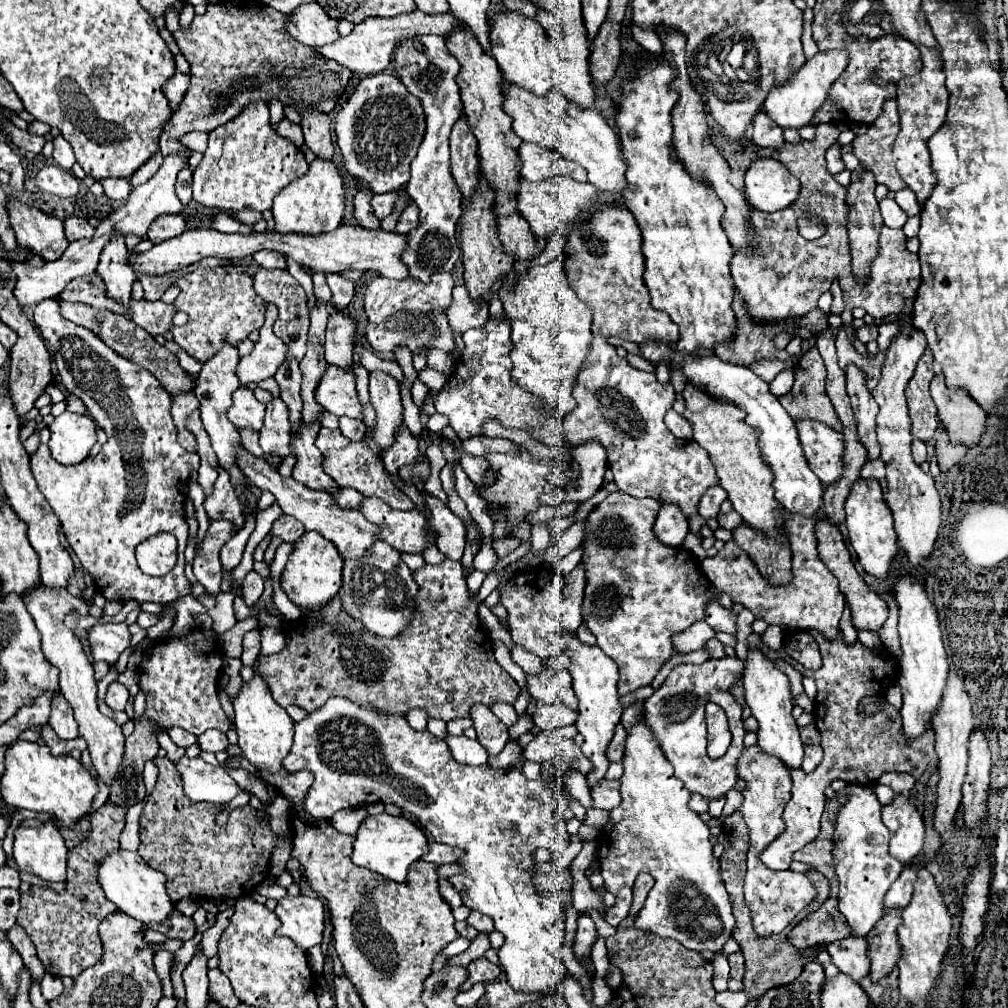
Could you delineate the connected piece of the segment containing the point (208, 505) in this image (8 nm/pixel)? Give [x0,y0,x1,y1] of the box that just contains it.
[203,468,243,528]

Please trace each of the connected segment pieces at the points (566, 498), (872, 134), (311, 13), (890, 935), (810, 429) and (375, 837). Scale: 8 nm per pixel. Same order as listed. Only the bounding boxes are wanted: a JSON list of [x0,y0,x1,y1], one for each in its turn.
[[543,440,607,508],[853,100,907,190],[287,2,341,48],[867,908,901,982],[797,420,845,486],[351,814,429,882]]

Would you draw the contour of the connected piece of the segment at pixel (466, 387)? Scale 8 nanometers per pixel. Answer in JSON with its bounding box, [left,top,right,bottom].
[435,320,529,440]

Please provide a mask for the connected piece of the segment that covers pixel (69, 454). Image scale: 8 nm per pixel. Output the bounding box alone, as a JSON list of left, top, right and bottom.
[49,410,97,464]

